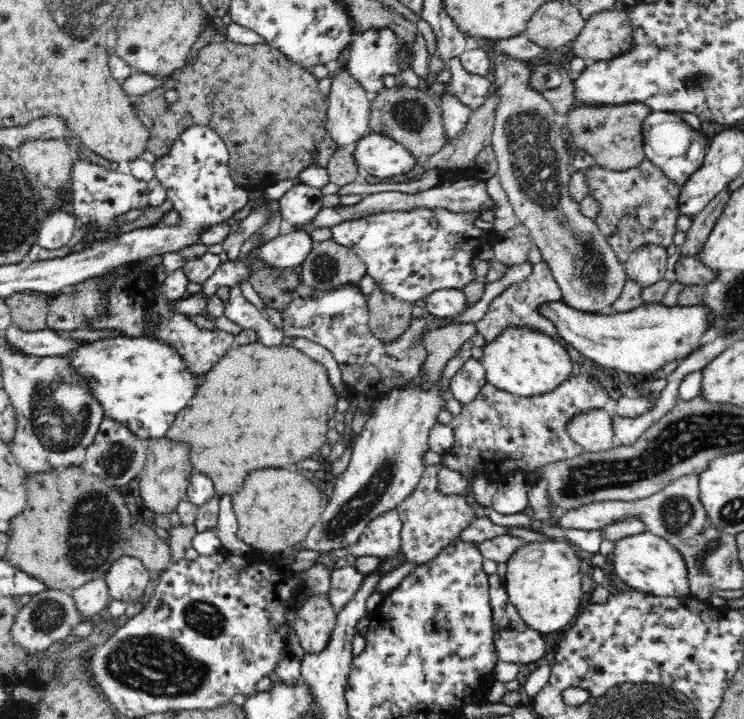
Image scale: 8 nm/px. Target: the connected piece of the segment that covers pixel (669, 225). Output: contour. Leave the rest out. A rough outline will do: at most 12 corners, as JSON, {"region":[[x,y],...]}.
{"region":[[649,160],[583,171],[593,218],[624,264],[672,250],[681,189]]}

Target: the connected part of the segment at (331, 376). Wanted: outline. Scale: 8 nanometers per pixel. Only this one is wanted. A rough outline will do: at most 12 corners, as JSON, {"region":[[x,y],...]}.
{"region":[[302,336],[292,338],[292,346],[320,362],[338,396],[343,390],[342,374],[332,352],[322,344]]}

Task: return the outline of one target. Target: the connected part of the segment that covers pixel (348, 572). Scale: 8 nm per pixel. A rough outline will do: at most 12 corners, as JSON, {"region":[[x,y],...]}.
{"region":[[353,566],[331,571],[328,599],[342,610],[364,574]]}

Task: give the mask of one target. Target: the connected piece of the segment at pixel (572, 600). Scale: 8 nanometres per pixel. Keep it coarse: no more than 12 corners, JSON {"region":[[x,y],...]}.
{"region":[[526,541],[503,583],[530,628],[562,631],[587,601],[581,556]]}

